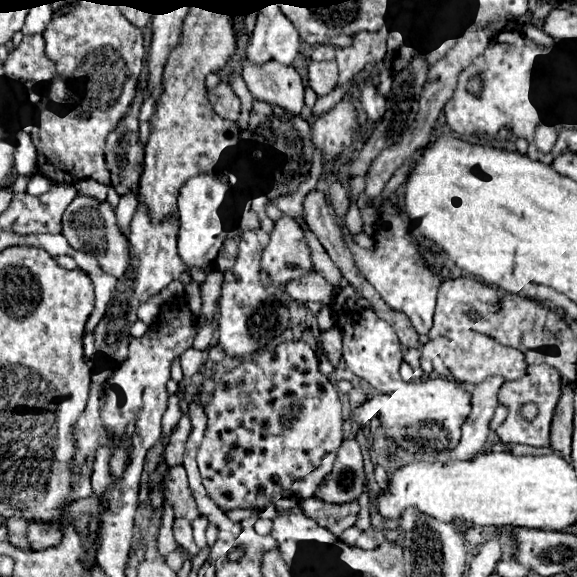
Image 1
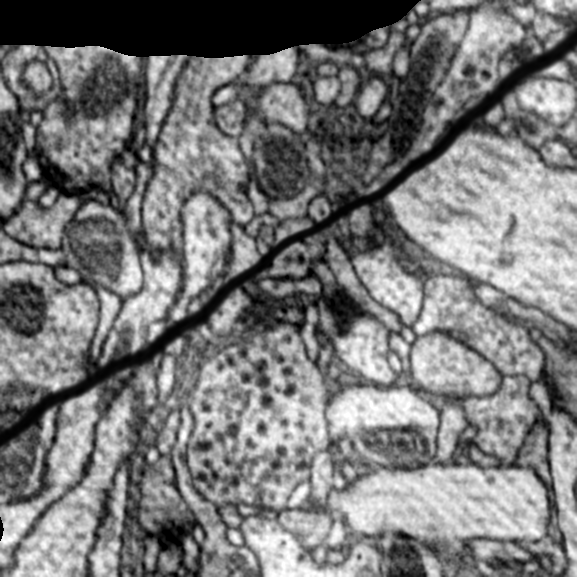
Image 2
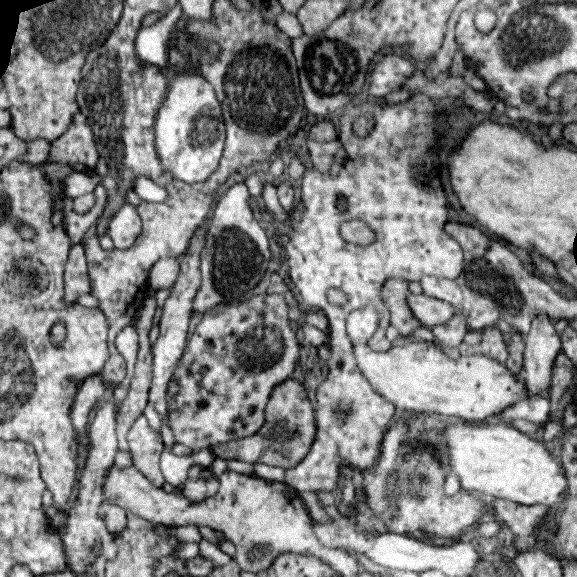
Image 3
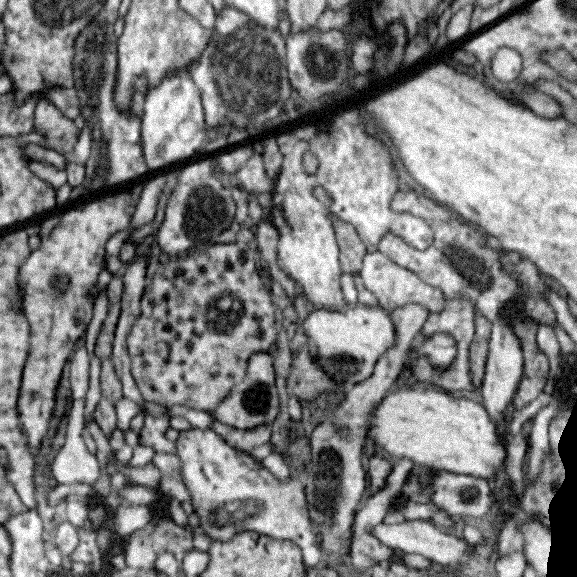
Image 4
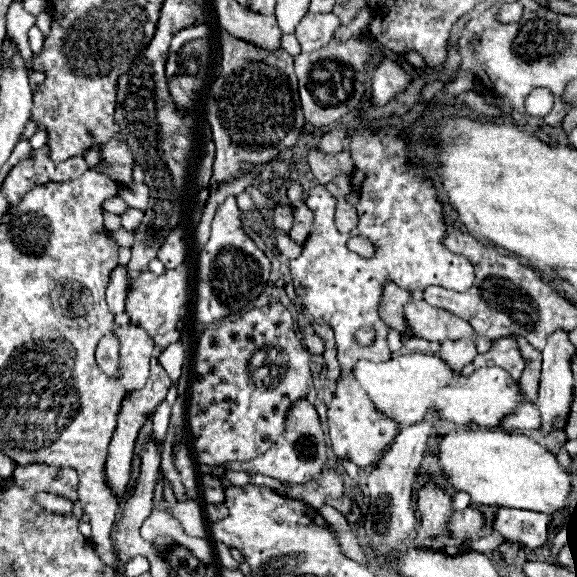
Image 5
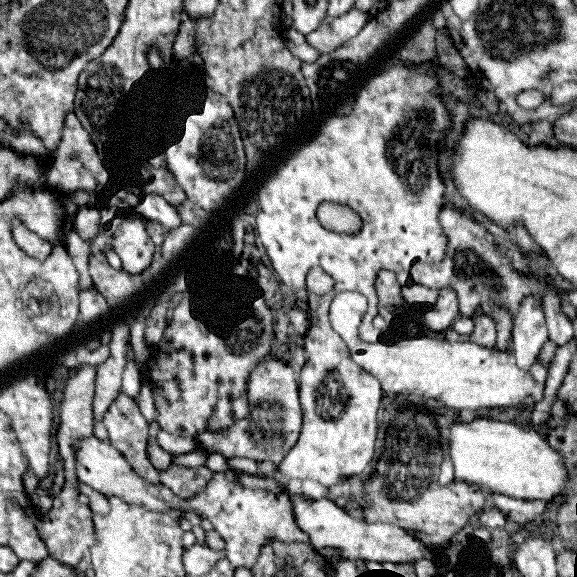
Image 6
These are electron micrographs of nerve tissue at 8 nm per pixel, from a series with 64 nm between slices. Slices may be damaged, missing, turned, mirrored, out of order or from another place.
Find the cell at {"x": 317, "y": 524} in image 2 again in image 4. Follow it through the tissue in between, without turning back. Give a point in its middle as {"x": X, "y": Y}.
{"x": 244, "y": 440}

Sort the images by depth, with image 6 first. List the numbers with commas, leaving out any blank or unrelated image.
6, 3, 5, 4, 1, 2

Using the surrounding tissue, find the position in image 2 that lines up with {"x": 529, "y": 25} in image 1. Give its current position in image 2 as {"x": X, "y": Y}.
{"x": 538, "y": 46}

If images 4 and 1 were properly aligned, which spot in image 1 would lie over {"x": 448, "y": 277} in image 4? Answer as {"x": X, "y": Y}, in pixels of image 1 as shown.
{"x": 524, "y": 341}

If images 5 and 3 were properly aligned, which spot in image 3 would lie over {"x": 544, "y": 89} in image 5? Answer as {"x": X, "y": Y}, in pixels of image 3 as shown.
{"x": 535, "y": 79}

